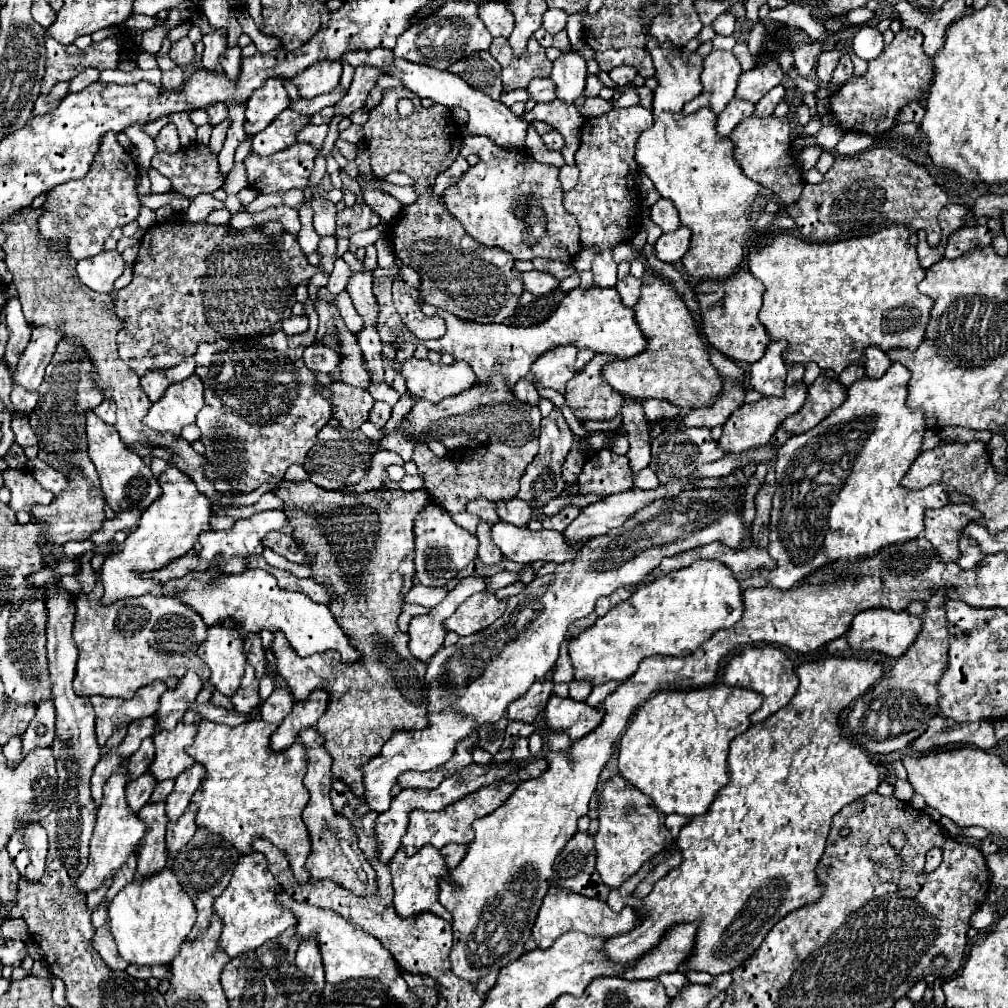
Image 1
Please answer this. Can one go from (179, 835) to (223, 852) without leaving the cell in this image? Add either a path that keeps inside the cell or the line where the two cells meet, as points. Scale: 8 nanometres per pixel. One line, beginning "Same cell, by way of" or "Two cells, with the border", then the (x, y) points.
Two cells, with the border (171, 869), (174, 858), (177, 858), (178, 854), (189, 845), (197, 829)

